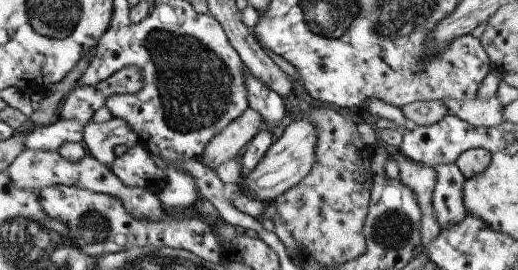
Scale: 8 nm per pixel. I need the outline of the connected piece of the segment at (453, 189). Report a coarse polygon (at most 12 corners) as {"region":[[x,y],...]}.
{"region":[[454,163],[437,165],[431,192],[440,229],[457,225],[465,176]]}

